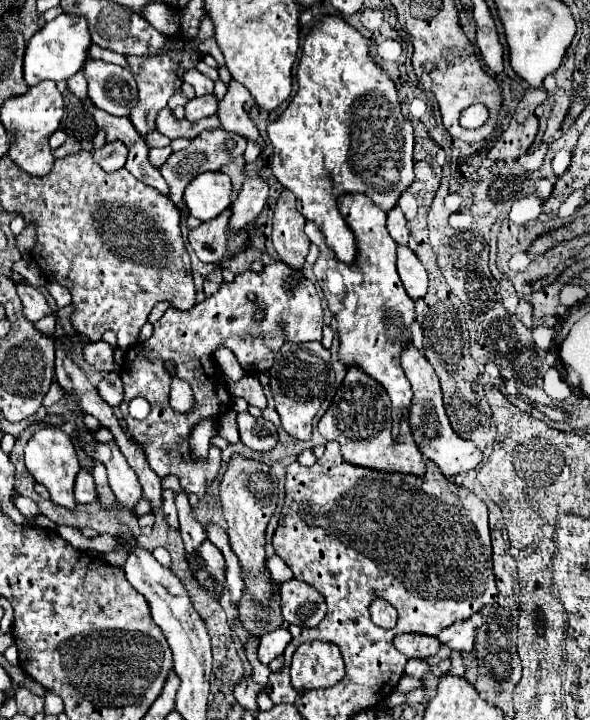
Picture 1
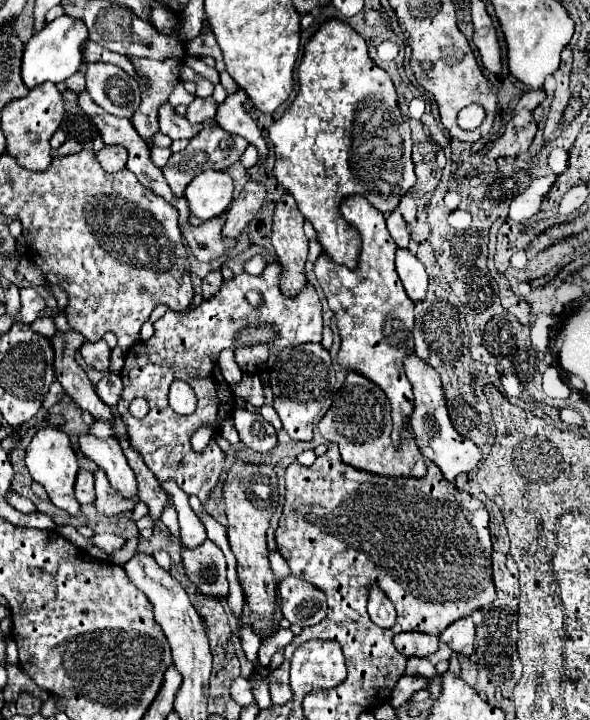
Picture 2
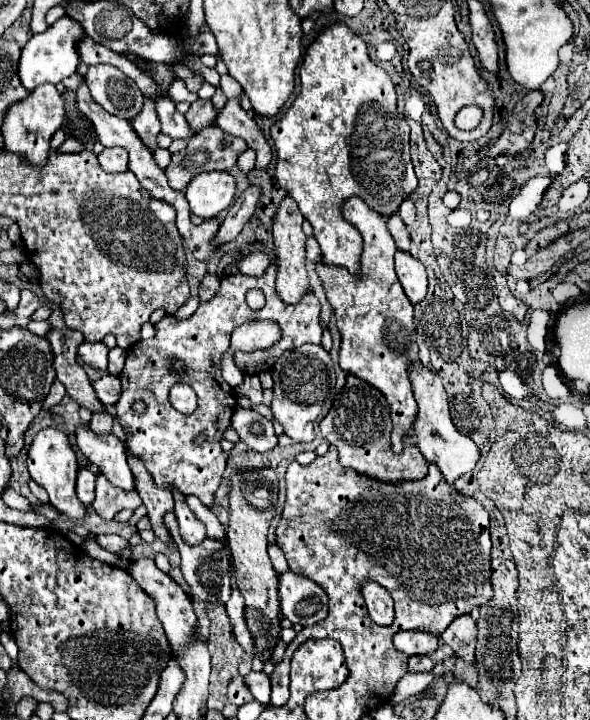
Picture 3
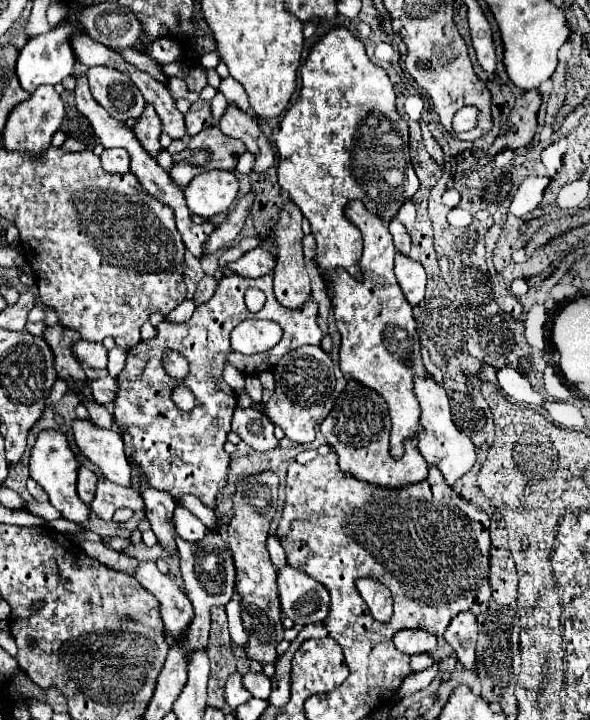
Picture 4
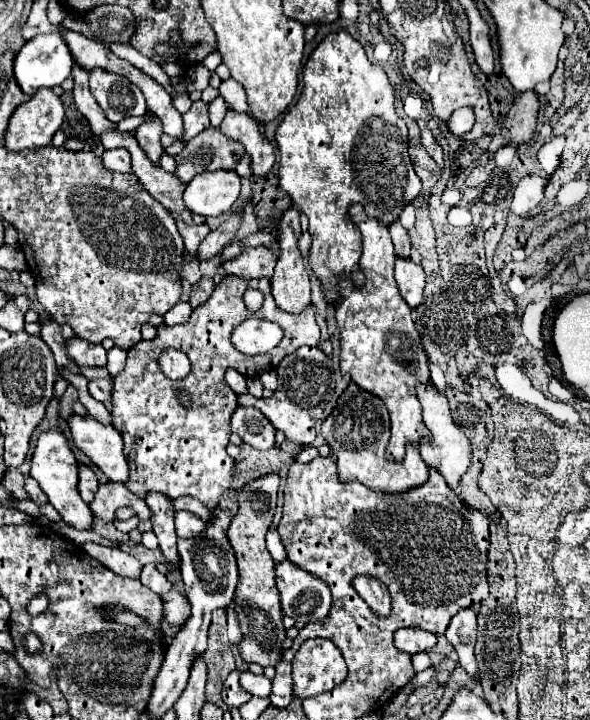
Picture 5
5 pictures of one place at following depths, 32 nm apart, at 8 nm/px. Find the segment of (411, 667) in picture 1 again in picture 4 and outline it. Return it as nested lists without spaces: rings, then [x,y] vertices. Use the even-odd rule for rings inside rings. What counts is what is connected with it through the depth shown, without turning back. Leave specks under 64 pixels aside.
[[[418,654],[418,656],[412,656],[410,658],[410,666],[414,672],[420,672],[420,670],[426,670],[434,664],[434,660],[428,656],[428,654]]]

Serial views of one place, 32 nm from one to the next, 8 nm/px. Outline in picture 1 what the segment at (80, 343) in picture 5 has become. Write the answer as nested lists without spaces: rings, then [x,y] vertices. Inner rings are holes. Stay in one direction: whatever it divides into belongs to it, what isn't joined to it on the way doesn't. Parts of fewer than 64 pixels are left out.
[[[90,342],[84,346],[84,360],[92,364],[100,372],[120,372],[120,367],[114,364],[114,352],[106,342]]]

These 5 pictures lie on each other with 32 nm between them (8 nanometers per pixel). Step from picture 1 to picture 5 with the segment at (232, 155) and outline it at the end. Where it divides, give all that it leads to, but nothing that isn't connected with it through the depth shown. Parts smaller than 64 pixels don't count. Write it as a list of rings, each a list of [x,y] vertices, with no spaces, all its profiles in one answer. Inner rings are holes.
[[[206,128],[188,140],[184,150],[176,156],[176,176],[188,184],[196,174],[206,170],[234,170],[242,156],[242,144],[230,140],[218,128]]]

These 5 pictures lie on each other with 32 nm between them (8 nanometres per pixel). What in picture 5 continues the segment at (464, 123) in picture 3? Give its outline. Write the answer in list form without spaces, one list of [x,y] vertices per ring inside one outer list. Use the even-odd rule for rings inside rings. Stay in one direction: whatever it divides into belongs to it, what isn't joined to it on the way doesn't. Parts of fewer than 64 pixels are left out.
[[[470,108],[454,110],[450,120],[448,120],[448,130],[456,136],[462,136],[464,132],[470,132],[472,126],[474,126],[474,112]]]

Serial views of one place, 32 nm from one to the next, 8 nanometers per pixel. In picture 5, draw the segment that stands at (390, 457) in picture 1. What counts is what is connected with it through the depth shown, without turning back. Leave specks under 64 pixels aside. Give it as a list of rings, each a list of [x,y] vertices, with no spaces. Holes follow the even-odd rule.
[[[354,382],[348,384],[336,408],[324,420],[322,436],[326,438],[332,456],[336,458],[338,480],[344,484],[362,482],[374,492],[404,494],[426,484],[428,480],[428,466],[424,464],[418,448],[408,448],[406,460],[402,464],[386,462],[384,452],[390,436],[390,418],[386,414],[386,406],[382,404],[382,400],[376,400],[376,396],[370,396],[370,392],[358,388]]]

